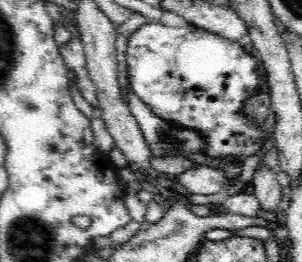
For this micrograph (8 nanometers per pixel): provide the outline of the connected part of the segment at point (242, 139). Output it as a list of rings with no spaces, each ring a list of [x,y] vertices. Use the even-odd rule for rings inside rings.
[[[145,23],[128,38],[126,49],[128,82],[135,95],[143,100],[151,111],[179,127],[189,127],[199,131],[207,141],[205,154],[215,158],[220,156],[238,158],[238,161],[233,161],[228,167],[219,167],[225,173],[229,185],[239,178],[244,160],[247,157],[254,157],[261,148],[261,140],[267,137],[260,131],[254,120],[248,120],[248,116],[240,112],[246,100],[259,91],[257,88],[259,75],[255,71],[256,57],[254,53],[247,53],[242,44],[191,24],[184,27],[171,27],[160,23]]]

